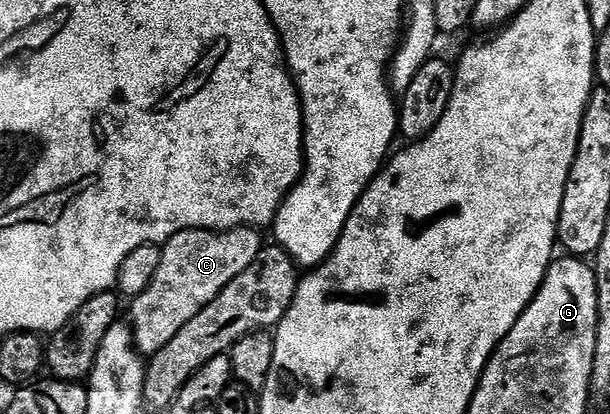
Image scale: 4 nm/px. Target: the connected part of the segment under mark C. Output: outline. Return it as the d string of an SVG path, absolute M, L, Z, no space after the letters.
M239 225L236 229L187 229L178 231L178 235L165 241L160 250L162 263L158 263L158 271L154 271L150 287L146 287L146 291L131 302L130 324L136 348L141 354L151 355L162 351L162 347L166 347L166 343L170 343L170 339L174 339L174 335L178 335L178 331L182 331L182 327L194 319L194 315L204 310L229 283L238 279L238 275L242 275L242 271L246 271L246 267L258 259L258 251L264 248L266 241L260 236L261 230Z

